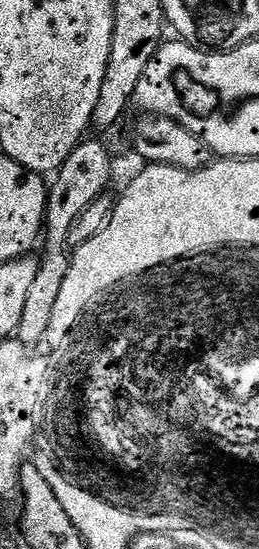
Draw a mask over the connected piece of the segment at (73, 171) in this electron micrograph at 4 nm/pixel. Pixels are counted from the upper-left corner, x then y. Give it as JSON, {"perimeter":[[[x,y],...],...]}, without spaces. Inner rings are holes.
{"perimeter":[[[83,140],[74,149],[72,155],[58,170],[54,183],[51,182],[47,192],[46,220],[44,222],[44,247],[39,256],[36,278],[28,290],[27,302],[18,324],[17,340],[27,347],[38,344],[46,336],[48,323],[51,322],[52,310],[57,296],[64,283],[64,276],[70,266],[68,254],[69,239],[72,227],[92,202],[99,200],[112,175],[112,161],[107,149],[98,141]],[[67,249],[67,253],[66,253]]]}

